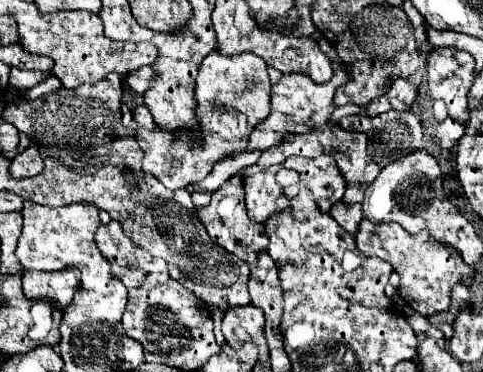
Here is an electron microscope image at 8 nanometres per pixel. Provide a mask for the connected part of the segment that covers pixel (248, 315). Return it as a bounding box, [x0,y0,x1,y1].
[223,305,269,351]

